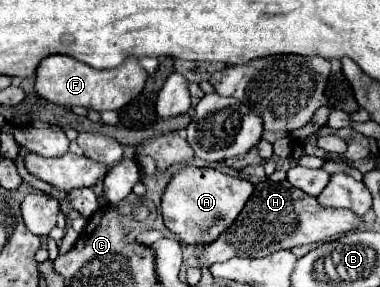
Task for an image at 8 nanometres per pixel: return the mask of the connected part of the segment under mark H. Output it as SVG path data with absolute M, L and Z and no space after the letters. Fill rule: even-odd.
M270 178L256 184L254 194L246 202L244 210L236 218L236 222L210 246L204 248L202 266L210 266L214 262L230 260L232 256L242 258L264 258L278 250L292 250L302 244L316 244L332 240L334 234L346 234L364 226L364 220L350 210L342 208L324 208L314 196L304 194L288 180L272 182Z

